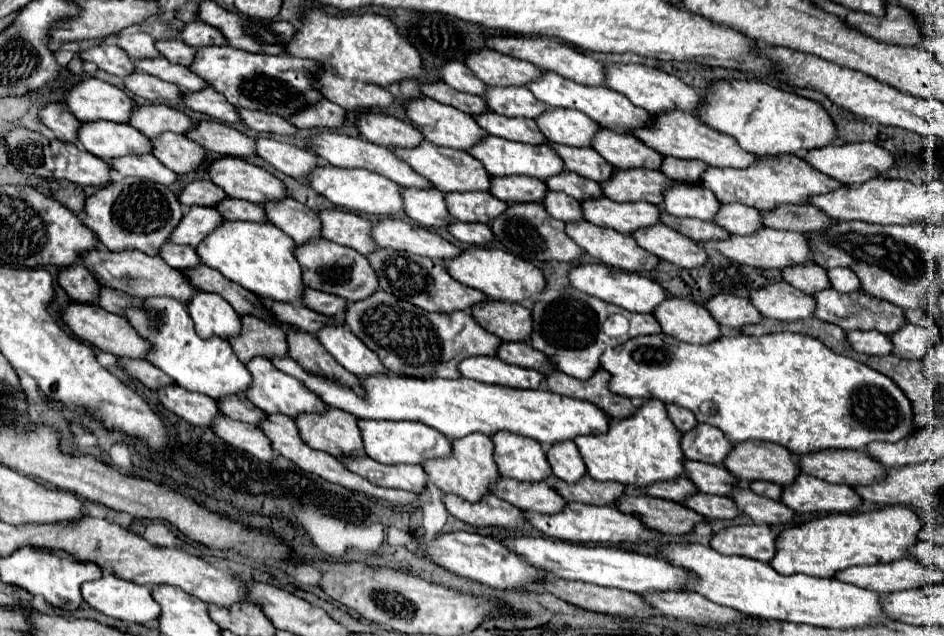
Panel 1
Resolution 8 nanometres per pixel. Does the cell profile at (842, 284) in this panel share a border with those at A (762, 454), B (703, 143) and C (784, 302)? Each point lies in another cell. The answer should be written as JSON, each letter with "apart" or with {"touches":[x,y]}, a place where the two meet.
{"A":"apart","B":"apart","C":"apart"}

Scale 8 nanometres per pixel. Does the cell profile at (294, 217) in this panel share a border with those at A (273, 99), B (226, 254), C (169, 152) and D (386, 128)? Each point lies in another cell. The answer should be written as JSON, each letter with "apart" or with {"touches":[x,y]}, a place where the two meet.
{"A":"apart","B":{"touches":[283,231]},"C":"apart","D":"apart"}

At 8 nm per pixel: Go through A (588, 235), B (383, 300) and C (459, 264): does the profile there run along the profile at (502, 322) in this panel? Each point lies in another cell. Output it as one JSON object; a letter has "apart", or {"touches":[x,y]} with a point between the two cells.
{"A":"apart","B":{"touches":[483,327]},"C":{"touches":[504,301]}}

